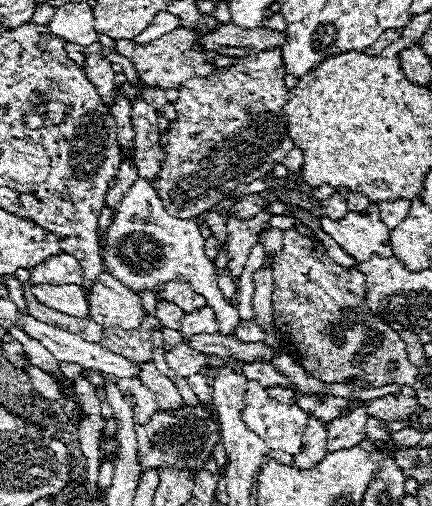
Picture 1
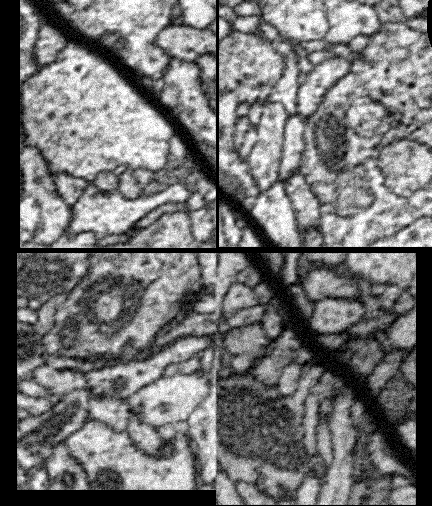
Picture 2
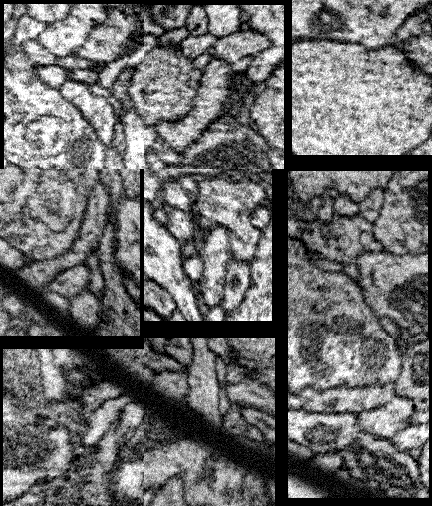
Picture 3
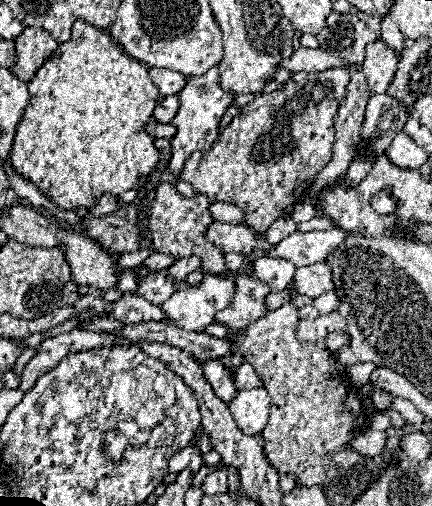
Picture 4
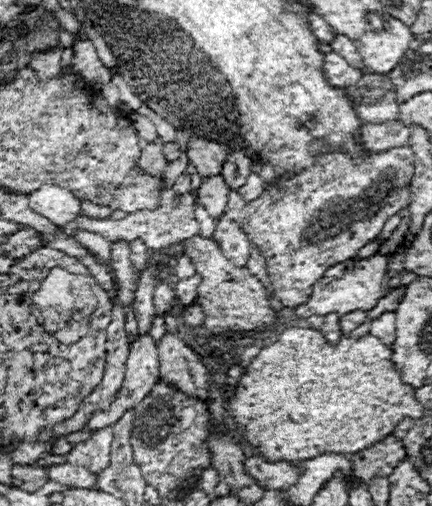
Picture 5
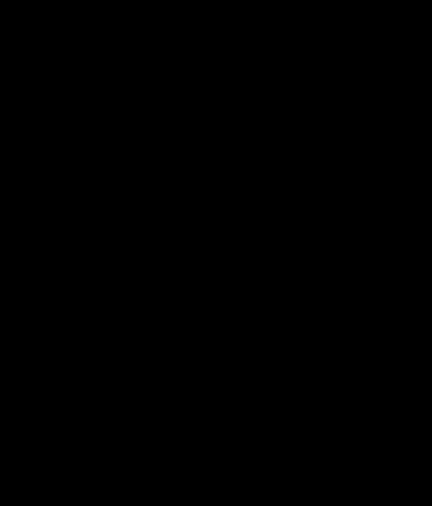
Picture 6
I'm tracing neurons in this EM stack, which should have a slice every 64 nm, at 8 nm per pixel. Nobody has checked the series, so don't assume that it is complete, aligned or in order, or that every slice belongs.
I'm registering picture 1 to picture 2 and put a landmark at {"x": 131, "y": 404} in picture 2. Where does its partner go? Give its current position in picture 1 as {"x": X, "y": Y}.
{"x": 324, "y": 432}

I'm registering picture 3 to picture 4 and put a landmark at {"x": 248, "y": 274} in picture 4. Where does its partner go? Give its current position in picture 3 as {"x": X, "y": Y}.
{"x": 178, "y": 298}

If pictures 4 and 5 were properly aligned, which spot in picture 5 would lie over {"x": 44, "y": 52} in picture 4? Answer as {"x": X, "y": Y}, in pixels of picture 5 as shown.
{"x": 386, "y": 443}

